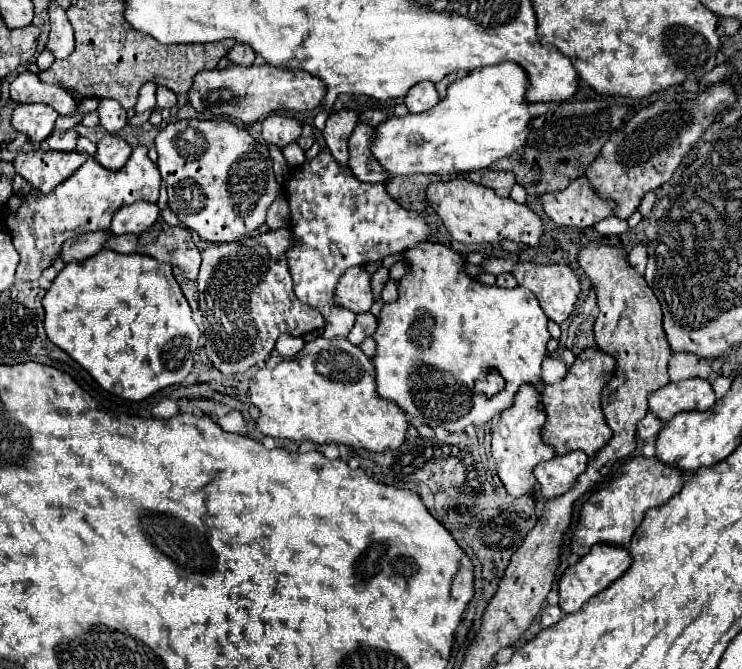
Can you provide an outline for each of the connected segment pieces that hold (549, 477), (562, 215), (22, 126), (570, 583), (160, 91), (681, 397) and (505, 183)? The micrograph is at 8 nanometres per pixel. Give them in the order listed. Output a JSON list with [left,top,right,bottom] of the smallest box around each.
[[535,451,587,499],[541,177,615,227],[13,103,59,141],[559,543,631,613],[157,85,177,109],[649,379,715,421],[469,171,515,197]]

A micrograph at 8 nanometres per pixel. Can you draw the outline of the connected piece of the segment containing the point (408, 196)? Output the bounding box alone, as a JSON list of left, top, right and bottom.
[387,175,435,211]

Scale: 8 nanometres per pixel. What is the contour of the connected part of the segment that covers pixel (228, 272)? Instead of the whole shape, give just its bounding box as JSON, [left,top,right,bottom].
[197,229,325,373]

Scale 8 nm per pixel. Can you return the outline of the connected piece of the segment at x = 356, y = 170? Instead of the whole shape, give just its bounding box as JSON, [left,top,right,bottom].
[349,123,383,183]

